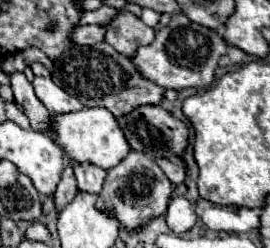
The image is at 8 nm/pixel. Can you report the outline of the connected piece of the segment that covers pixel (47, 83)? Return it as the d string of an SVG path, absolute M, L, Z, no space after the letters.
M34 77L32 81L36 97L50 113L66 113L66 111L80 111L84 105L68 95L62 87L58 87L50 77Z

